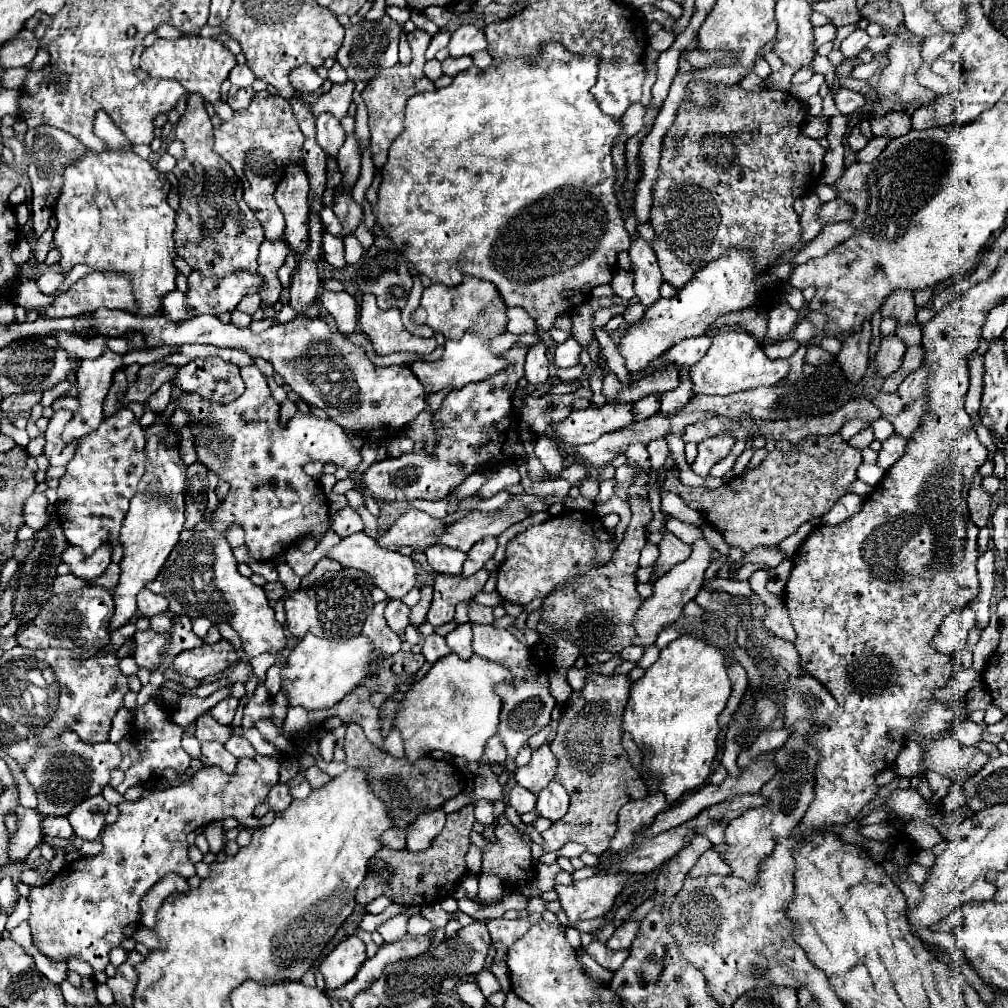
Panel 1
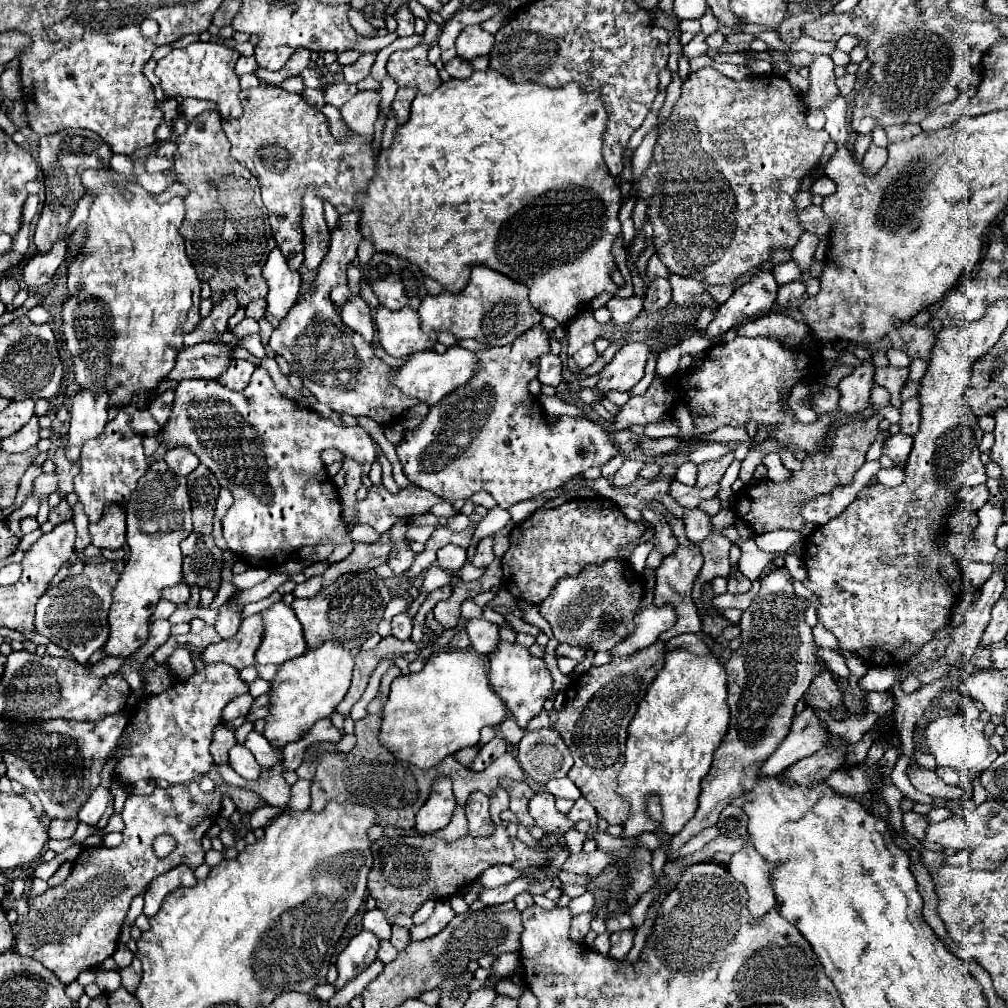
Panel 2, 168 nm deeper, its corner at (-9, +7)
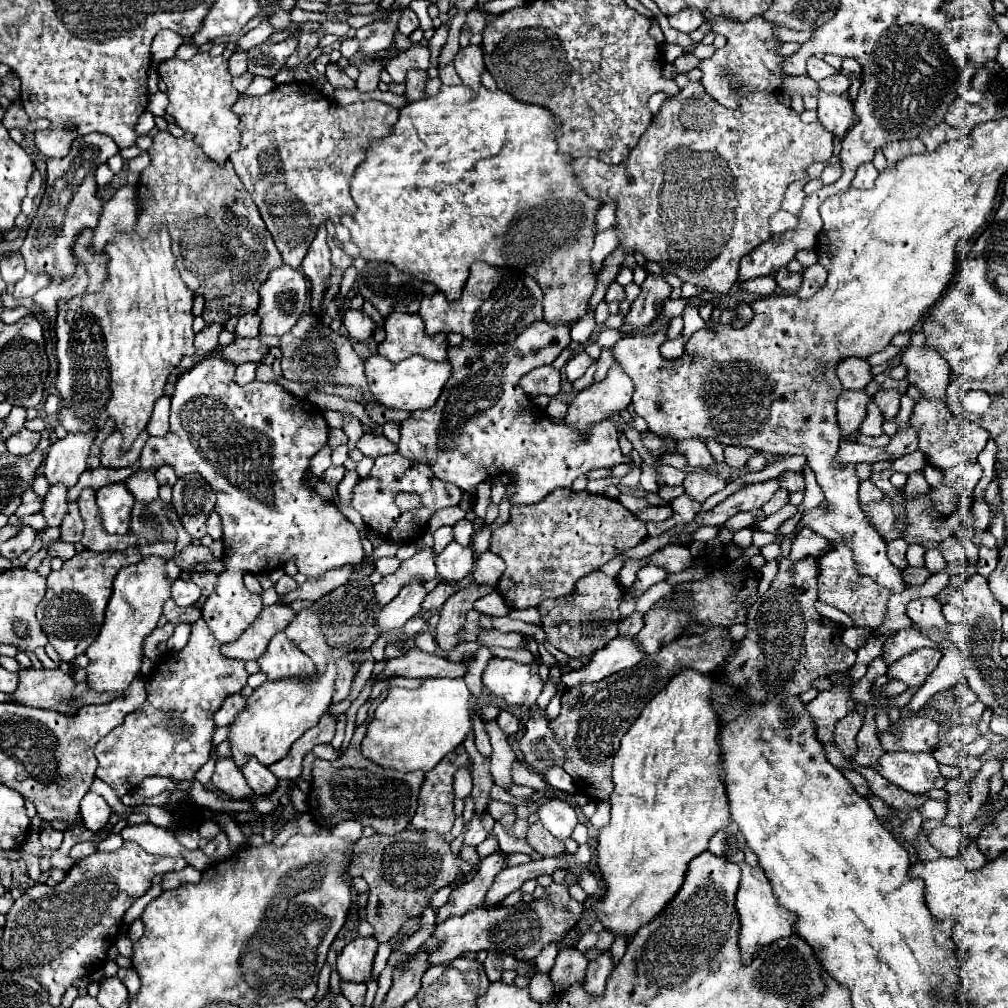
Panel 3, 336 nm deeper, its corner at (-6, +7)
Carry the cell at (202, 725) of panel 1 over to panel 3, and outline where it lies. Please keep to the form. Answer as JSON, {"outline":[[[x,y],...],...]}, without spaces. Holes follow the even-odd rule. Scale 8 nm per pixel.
{"outline":[[[225,757],[225,759],[217,761],[211,783],[217,791],[225,793],[229,799],[245,799],[245,797],[253,795],[251,787],[243,779],[241,769],[233,763],[231,757]]]}

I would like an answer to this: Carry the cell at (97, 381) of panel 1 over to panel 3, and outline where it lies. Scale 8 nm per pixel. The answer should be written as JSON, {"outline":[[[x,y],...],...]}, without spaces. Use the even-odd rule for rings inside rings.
{"outline":[[[89,429],[85,433],[67,433],[67,437],[57,439],[45,457],[45,477],[49,483],[65,483],[67,487],[75,485],[79,475],[87,469],[87,455],[95,441],[97,429]]]}

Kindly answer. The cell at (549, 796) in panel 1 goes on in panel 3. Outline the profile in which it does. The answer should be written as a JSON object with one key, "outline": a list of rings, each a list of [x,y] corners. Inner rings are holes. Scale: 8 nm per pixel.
{"outline":[[[549,767],[549,771],[545,773],[545,781],[547,781],[547,785],[551,785],[557,791],[563,791],[563,793],[575,791],[573,779],[561,767]]]}

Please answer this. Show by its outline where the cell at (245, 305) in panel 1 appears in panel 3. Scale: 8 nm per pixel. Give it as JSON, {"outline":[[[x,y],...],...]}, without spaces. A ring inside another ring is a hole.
{"outline":[[[249,311],[245,313],[243,317],[239,317],[239,323],[237,323],[237,335],[239,337],[257,337],[259,335],[259,313],[257,311]]]}

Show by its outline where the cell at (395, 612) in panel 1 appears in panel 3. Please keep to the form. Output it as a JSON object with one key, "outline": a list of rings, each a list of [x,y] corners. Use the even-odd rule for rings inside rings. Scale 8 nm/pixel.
{"outline":[[[381,635],[373,645],[371,645],[371,655],[375,661],[381,661],[385,657],[385,645],[387,645],[389,635]]]}

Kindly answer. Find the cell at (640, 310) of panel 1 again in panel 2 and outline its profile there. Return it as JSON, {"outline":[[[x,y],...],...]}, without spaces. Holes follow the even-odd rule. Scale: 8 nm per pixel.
{"outline":[[[612,297],[606,303],[606,307],[612,313],[612,319],[622,325],[622,323],[632,321],[642,311],[642,299],[638,299],[638,297],[626,297],[626,299]]]}

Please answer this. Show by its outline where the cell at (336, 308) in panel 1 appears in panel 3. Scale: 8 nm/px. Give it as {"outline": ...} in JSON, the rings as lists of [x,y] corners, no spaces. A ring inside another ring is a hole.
{"outline":[[[347,309],[345,315],[343,315],[343,325],[347,327],[349,335],[353,339],[357,339],[357,341],[369,339],[373,335],[373,331],[375,331],[373,319],[369,315],[365,315],[363,311],[359,311],[359,309],[355,309],[355,311]]]}

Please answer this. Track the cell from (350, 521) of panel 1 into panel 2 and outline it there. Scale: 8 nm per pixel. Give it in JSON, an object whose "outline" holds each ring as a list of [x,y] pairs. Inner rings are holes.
{"outline":[[[372,485],[368,497],[358,501],[358,523],[368,523],[384,535],[398,519],[408,523],[412,515],[428,513],[440,501],[440,495],[420,489],[418,485],[410,485],[398,493],[390,493],[384,485]]]}

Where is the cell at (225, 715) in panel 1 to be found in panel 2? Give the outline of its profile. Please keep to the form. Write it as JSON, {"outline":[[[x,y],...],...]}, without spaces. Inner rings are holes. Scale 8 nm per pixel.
{"outline":[[[250,693],[232,699],[232,701],[224,707],[224,711],[222,711],[222,719],[224,719],[224,721],[232,721],[232,719],[236,719],[236,717],[244,717],[244,715],[248,715],[252,701],[254,701],[254,699],[250,697]]]}

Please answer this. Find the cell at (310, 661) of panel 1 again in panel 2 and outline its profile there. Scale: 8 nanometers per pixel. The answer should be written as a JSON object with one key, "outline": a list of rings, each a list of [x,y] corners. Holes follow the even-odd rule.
{"outline":[[[324,643],[318,649],[308,649],[300,659],[280,665],[268,689],[268,715],[264,717],[264,737],[272,747],[284,747],[298,741],[318,719],[330,717],[350,689],[352,655],[334,643]]]}

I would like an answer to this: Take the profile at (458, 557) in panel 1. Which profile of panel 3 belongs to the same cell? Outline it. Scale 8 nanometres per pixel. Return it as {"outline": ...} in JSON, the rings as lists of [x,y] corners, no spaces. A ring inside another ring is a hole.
{"outline":[[[453,541],[437,555],[437,573],[449,583],[461,581],[467,573],[473,571],[473,563],[475,563],[473,549]]]}

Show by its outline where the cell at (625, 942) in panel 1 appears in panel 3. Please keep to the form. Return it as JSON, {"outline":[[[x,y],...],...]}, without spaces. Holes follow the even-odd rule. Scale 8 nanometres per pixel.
{"outline":[[[603,951],[593,961],[589,961],[589,967],[587,967],[587,991],[593,993],[593,995],[601,995],[603,989],[605,989],[605,981],[611,975],[613,967],[615,967],[615,961],[613,961],[611,951]]]}

